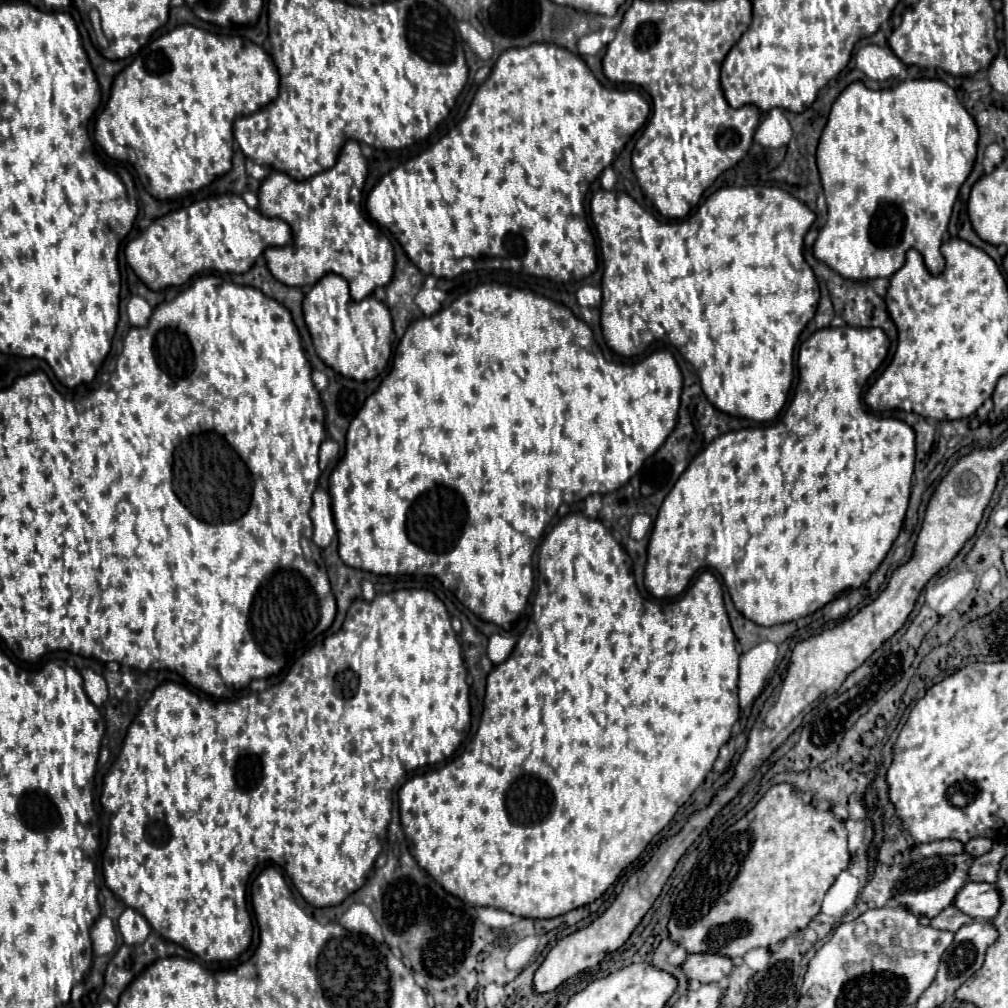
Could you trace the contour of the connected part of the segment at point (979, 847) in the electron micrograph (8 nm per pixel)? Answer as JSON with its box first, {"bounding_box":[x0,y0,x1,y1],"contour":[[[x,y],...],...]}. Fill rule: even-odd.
{"bounding_box":[964,837,993,858],"contour":[[[977,837],[972,838],[967,844],[964,845],[965,852],[977,858],[987,852],[992,848],[993,841],[989,838]]]}

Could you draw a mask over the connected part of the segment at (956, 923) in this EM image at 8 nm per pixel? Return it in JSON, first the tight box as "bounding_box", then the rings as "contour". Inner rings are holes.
{"bounding_box":[931,906,973,932],"contour":[[[949,906],[945,908],[941,914],[937,914],[933,920],[931,920],[931,926],[937,928],[937,930],[949,930],[949,932],[957,932],[961,926],[973,922],[973,918],[965,916],[963,912],[959,912],[955,906]]]}

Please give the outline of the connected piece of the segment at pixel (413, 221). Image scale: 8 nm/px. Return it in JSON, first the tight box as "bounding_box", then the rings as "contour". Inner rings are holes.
{"bounding_box":[365,42,650,282],"contour":[[[535,42],[533,46],[505,50],[497,58],[491,74],[477,88],[473,102],[469,110],[465,112],[465,118],[455,128],[451,128],[443,138],[439,138],[433,146],[429,146],[425,152],[407,160],[395,170],[387,172],[369,192],[365,208],[375,222],[385,226],[387,230],[393,230],[393,236],[399,240],[399,244],[403,246],[411,262],[425,274],[431,274],[437,278],[455,278],[463,272],[475,270],[477,260],[493,256],[493,258],[505,260],[511,270],[523,270],[527,274],[541,276],[541,278],[553,278],[559,282],[581,280],[589,276],[591,272],[595,272],[597,268],[596,241],[585,220],[585,212],[583,212],[583,198],[585,198],[587,186],[617,158],[617,154],[627,144],[627,140],[646,124],[650,113],[649,103],[637,90],[617,90],[617,88],[601,86],[599,80],[593,76],[593,72],[587,68],[585,60],[561,46],[553,46],[547,42]]]}

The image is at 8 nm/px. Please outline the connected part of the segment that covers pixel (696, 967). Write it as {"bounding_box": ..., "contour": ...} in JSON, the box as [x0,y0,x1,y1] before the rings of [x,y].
{"bounding_box":[681,954,733,982],"contour":[[[689,954],[687,960],[681,964],[689,982],[719,982],[725,978],[733,968],[733,962],[719,954]]]}

